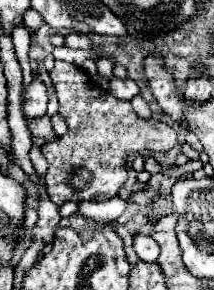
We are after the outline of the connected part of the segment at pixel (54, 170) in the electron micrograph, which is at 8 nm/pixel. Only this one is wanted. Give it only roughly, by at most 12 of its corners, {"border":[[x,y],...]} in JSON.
{"border":[[56,60],[68,132],[46,142],[58,206],[108,200],[124,162],[168,152],[176,130]]}

